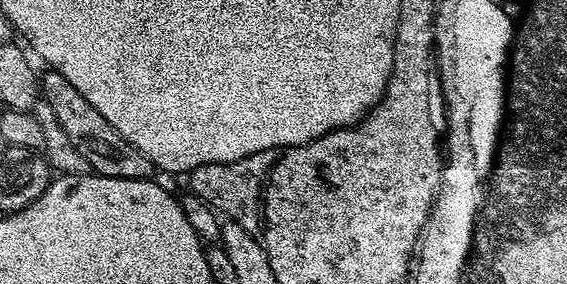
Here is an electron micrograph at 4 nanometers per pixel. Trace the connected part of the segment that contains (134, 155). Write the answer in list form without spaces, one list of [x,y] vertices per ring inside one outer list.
[[[51,68],[45,69],[40,78],[40,93],[42,99],[50,104],[58,116],[58,122],[69,136],[70,144],[89,161],[95,173],[107,178],[141,177],[142,159],[138,148],[134,148],[134,144],[118,136],[118,132],[109,124],[106,116],[102,116],[102,112],[98,112],[98,108],[94,108],[94,104],[90,104],[90,100],[86,100],[86,96],[82,96],[82,92],[78,92],[78,88],[74,88],[62,74]]]

